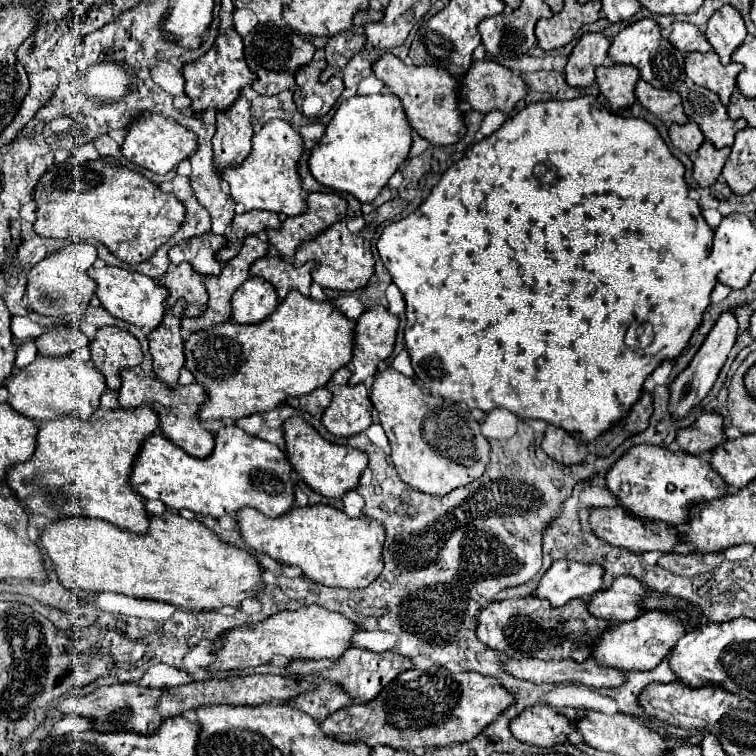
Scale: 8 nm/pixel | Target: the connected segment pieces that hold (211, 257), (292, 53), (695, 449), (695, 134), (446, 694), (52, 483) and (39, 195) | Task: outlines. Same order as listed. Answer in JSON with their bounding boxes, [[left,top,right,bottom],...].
[[169,234,225,276],[245,24,315,96],[677,412,727,454],[669,122,705,154],[321,668,515,750],[7,406,159,534],[33,158,185,264]]

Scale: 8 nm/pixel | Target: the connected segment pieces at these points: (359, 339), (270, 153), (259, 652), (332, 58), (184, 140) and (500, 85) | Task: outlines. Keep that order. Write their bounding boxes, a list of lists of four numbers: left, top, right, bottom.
[[349,306,399,386],[221,120,307,216],[207,606,359,670],[325,10,381,70],[121,114,197,174],[461,60,529,116]]

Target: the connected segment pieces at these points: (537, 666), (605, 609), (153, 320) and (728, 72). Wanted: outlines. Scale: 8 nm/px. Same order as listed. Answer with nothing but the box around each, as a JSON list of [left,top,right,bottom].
[[505,658,625,688],[589,576,649,624],[89,266,169,330],[685,50,743,106]]

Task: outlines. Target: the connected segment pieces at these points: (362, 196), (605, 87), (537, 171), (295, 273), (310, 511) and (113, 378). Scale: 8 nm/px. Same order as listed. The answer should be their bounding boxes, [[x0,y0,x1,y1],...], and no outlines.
[[309,94,411,204],[595,64,639,110],[377,96,717,440],[251,254,315,300],[237,506,385,588],[89,326,143,390]]

